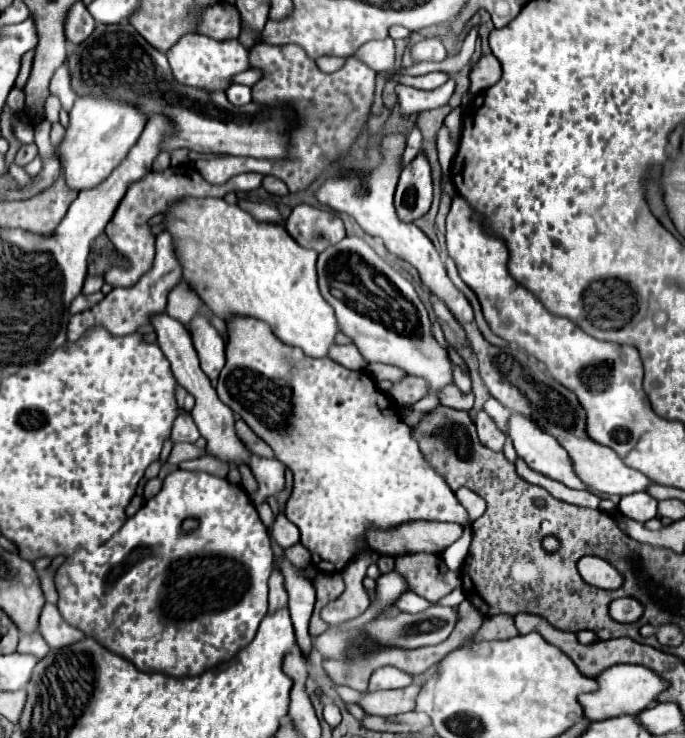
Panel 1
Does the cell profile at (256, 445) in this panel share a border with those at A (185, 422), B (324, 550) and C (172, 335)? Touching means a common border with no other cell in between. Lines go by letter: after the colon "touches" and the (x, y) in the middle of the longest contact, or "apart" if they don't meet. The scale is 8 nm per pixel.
A: apart
B: touches (257, 434)
C: touches (240, 438)

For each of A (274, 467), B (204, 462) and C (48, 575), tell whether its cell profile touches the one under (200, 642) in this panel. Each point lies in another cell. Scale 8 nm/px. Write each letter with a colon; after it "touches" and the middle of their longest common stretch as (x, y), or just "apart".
A: touches (251, 501)
B: touches (203, 471)
C: touches (56, 587)

